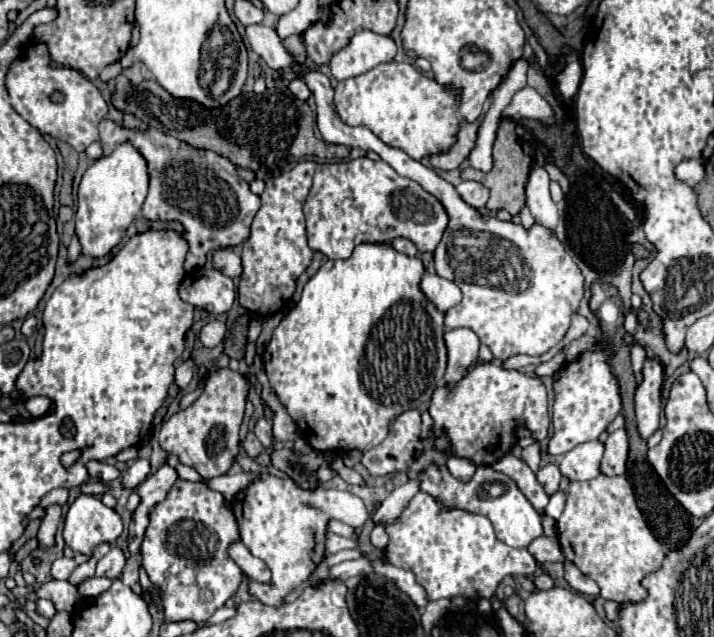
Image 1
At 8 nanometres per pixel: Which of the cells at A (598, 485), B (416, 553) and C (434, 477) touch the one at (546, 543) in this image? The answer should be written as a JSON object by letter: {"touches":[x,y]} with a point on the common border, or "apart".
{"A":{"touches":[560,547]},"B":{"touches":[533,557]},"C":{"touches":[534,539]}}

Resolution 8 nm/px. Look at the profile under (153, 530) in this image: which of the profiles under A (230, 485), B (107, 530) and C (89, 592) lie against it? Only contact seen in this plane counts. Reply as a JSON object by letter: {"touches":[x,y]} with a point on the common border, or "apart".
{"A":{"touches":[217,491]},"B":"apart","C":"apart"}

